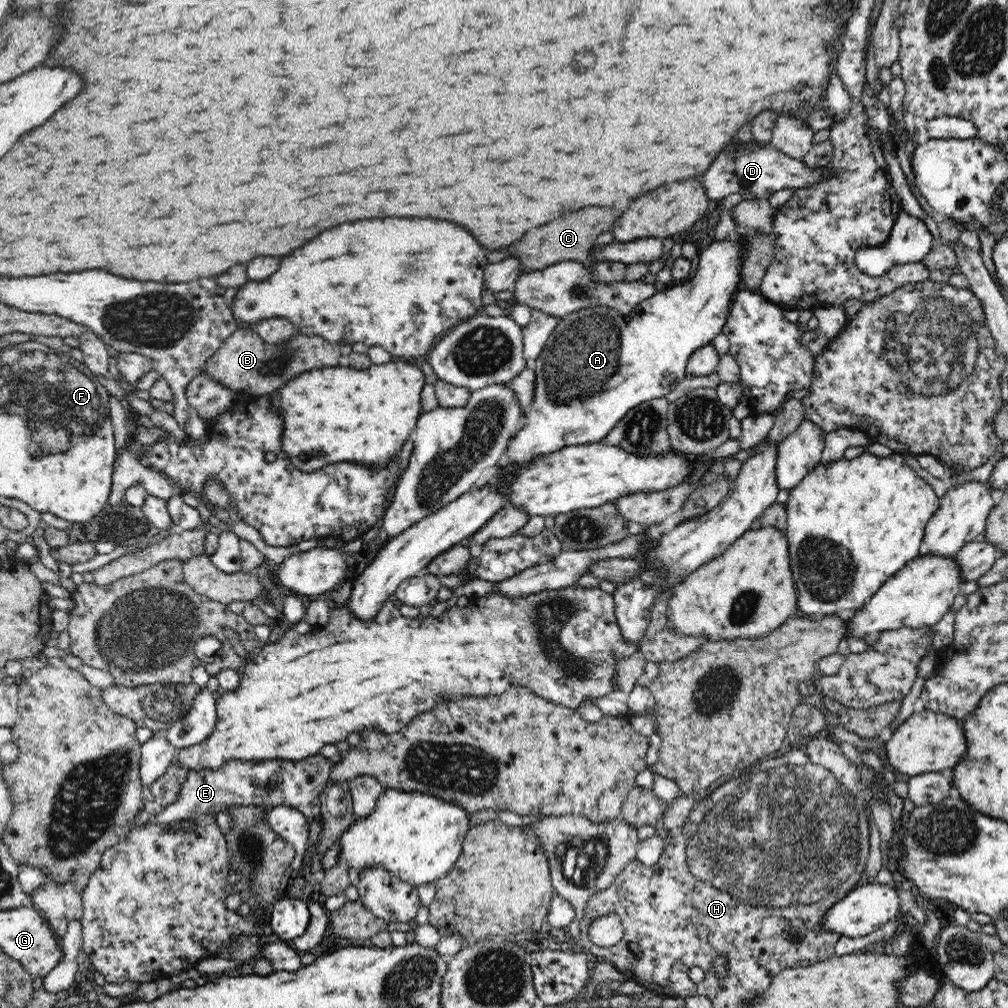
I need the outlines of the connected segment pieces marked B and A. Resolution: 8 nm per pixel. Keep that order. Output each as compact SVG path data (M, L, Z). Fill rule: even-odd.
M240 327L237 332L218 348L204 364L203 374L209 376L214 382L233 390L238 394L269 395L278 388L286 376L294 378L300 372L309 371L315 368L336 366L340 360L339 347L341 344L330 343L320 336L305 336L298 334L291 339L290 343L282 346L264 343L258 334Z
M742 236L734 240L734 242L727 242L726 240L716 241L700 253L700 259L696 268L696 274L693 278L688 279L683 285L665 288L658 294L654 294L639 302L630 313L624 315L619 310L612 307L605 307L598 305L588 307L572 314L566 314L561 317L558 326L554 328L554 332L550 334L550 338L546 342L546 346L540 353L540 360L533 362L531 365L536 368L536 380L534 379L534 394L530 402L530 406L524 412L524 419L521 429L518 434L510 440L508 450L504 455L504 459L500 465L507 465L508 463L527 463L534 455L546 454L547 452L554 452L560 448L569 447L572 445L592 444L603 442L605 437L610 434L610 430L616 426L630 412L634 407L639 404L656 400L656 398L665 397L669 392L672 392L676 385L684 378L687 360L695 350L711 344L715 336L723 332L726 326L727 316L730 312L732 304L732 296L736 289L740 289L740 266L742 266L741 254L741 241Z

